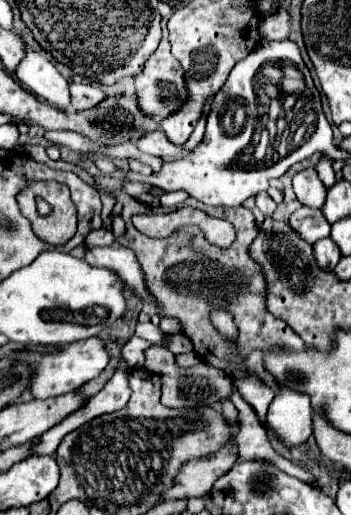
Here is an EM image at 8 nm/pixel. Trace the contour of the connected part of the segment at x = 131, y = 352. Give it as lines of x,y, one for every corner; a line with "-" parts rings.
134,335
122,349
122,357
124,357
124,361
128,361
128,367
132,367
132,369
144,367
144,351
148,347
150,347
148,341
142,341
140,337

